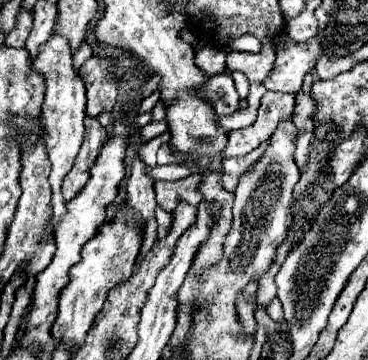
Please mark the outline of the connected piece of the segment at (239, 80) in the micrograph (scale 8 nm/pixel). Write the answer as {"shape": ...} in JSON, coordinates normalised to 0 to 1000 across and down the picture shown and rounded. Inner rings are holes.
{"shape":[[[628,200],[633,222],[639,222],[639,239],[644,239],[644,256],[655,272],[671,272],[671,256],[677,256],[677,228],[671,228],[671,211],[660,200]]]}

